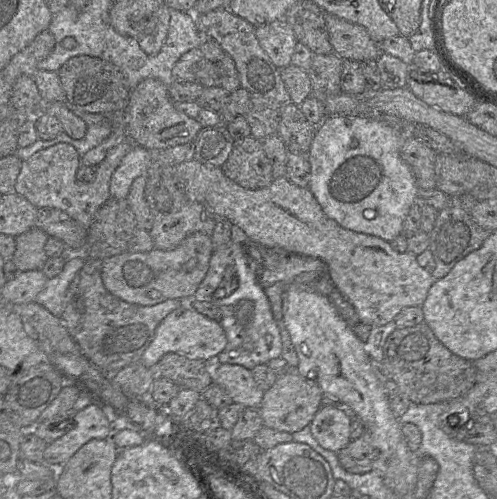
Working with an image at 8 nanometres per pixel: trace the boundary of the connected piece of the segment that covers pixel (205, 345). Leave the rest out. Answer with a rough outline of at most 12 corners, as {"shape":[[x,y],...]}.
{"shape":[[185,303],[161,321],[140,361],[167,353],[213,362],[221,324]]}

